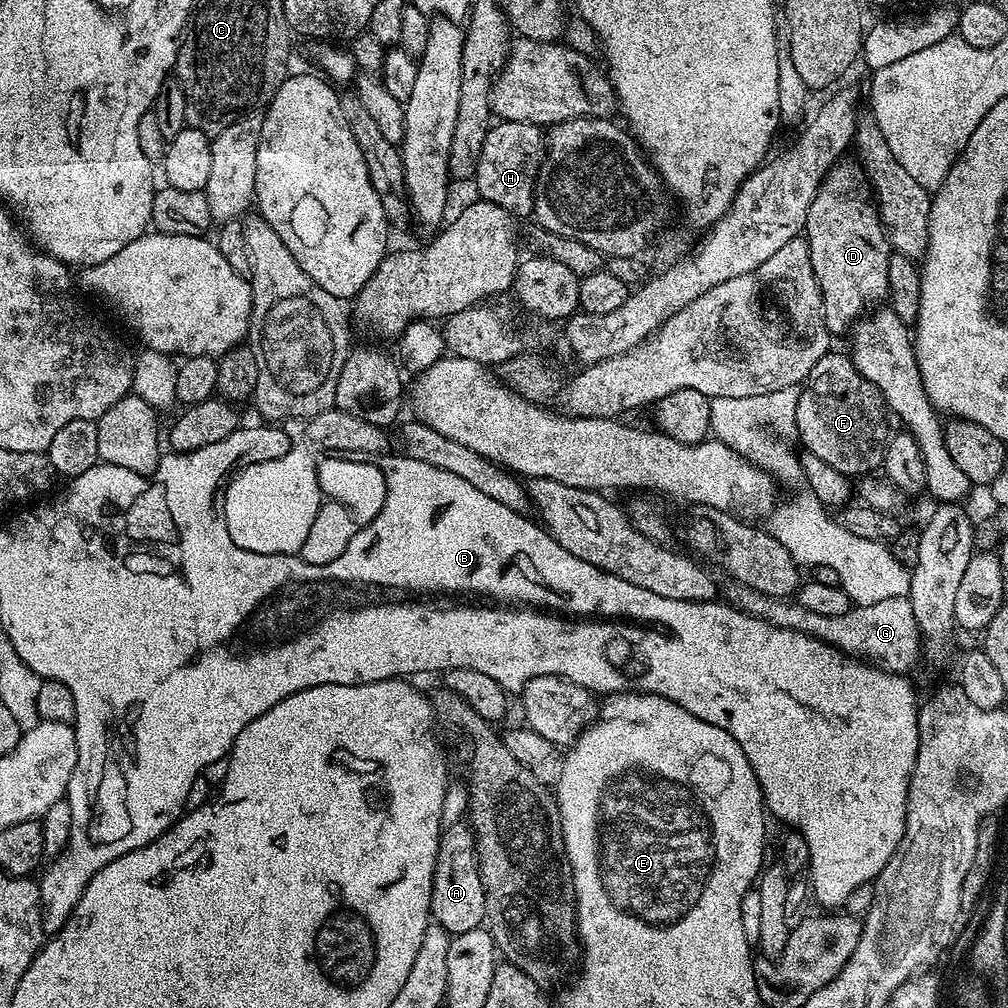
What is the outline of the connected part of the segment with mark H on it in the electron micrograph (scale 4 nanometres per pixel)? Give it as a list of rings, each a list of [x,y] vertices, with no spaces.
[[[500,120],[489,127],[486,142],[482,142],[482,154],[478,158],[474,185],[479,199],[489,200],[494,206],[511,212],[513,217],[531,217],[534,206],[536,175],[544,161],[546,136],[541,125],[526,122]]]

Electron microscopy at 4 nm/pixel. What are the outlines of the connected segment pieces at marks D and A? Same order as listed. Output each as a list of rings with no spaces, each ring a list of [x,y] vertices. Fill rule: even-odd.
[[[841,159],[833,164],[830,171],[824,176],[814,202],[810,202],[810,210],[806,214],[802,236],[807,241],[810,266],[813,267],[813,276],[821,292],[824,325],[832,334],[847,333],[868,309],[879,305],[887,297],[886,266],[890,255],[888,237],[883,224],[880,223],[880,213],[870,199],[870,188],[866,183],[864,169],[855,159]]]
[[[461,822],[443,829],[432,875],[432,920],[452,936],[457,936],[481,927],[486,920],[485,910],[486,894],[480,877],[480,863],[476,861],[476,838],[471,827]]]

